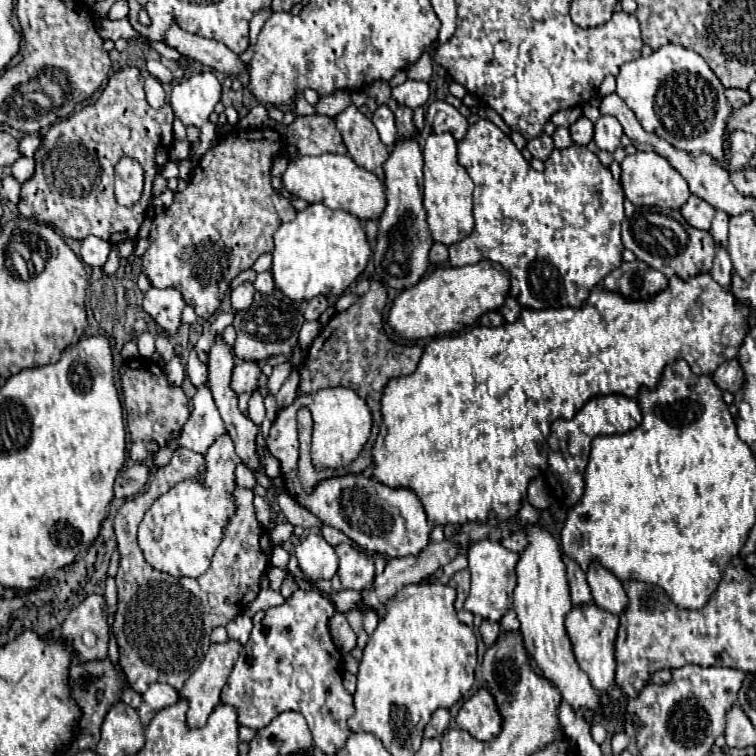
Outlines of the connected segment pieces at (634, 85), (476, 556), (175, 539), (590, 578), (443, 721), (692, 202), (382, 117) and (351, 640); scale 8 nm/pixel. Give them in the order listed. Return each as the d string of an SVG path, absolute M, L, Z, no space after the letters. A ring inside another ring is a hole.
M670 43L670 45L662 45L660 49L656 49L652 55L648 57L638 57L634 61L628 61L620 67L618 75L616 75L616 93L618 97L636 113L638 121L642 123L642 127L650 133L656 133L658 137L664 137L668 143L672 143L678 149L684 149L688 153L710 153L716 161L722 161L724 157L724 149L722 149L722 133L726 129L726 121L732 113L732 107L726 101L724 95L726 87L720 83L720 79L714 75L714 71L708 67L708 63L694 53L692 49L686 49L682 45ZM684 71L688 75L688 87L694 91L696 101L700 103L700 111L698 111L698 119L696 125L692 125L692 131L688 131L688 139L682 133L682 137L678 133L672 133L664 127L664 123L660 121L660 117L656 115L654 109L654 101L656 101L656 93L660 89L660 81L666 81L672 73L680 73Z
M478 541L472 543L468 547L468 569L472 573L472 589L466 597L464 609L474 613L474 615L482 615L484 619L490 621L500 621L502 615L512 607L512 593L516 587L516 563L518 563L520 555L506 549L502 543L498 541Z
M228 433L220 435L204 453L204 473L200 479L184 479L164 497L156 499L144 515L138 529L138 543L146 561L174 577L200 577L210 567L212 555L218 549L224 529L236 511L234 487L236 467L240 457Z
M592 561L586 571L586 581L590 585L594 603L602 609L608 609L610 613L620 615L620 609L624 609L624 601L628 601L624 597L620 579L612 571L602 567L598 561Z
M436 709L436 711L432 713L430 723L428 723L426 729L424 729L424 737L426 737L426 739L430 739L430 737L440 737L440 735L446 731L448 721L450 721L448 709Z
M692 195L692 197L684 203L684 207L680 209L680 213L682 213L682 217L684 217L692 227L704 229L704 231L710 229L712 219L714 219L714 207L708 205L704 199L696 197L696 195Z
M380 105L374 113L372 113L372 123L376 125L382 143L392 149L396 143L396 123L394 123L394 113L388 105Z
M336 613L336 617L332 617L330 629L332 629L334 643L342 653L350 653L356 647L356 633L352 631L352 627L348 625L348 621L342 613Z

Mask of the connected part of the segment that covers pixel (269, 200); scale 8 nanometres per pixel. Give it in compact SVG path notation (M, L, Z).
M316 113L310 117L296 117L294 123L288 125L286 141L274 129L262 129L260 135L254 131L236 129L236 131L220 137L218 143L208 153L204 153L204 157L198 161L188 187L182 193L176 193L174 203L160 217L156 217L152 221L150 247L142 255L142 263L144 263L142 273L146 273L150 277L150 283L154 287L180 289L184 301L188 305L192 305L200 317L208 317L218 309L230 281L240 271L250 269L252 263L262 253L272 253L272 249L274 249L272 237L274 237L276 229L284 221L290 221L296 215L296 211L286 201L286 197L276 195L276 191L270 185L272 161L282 151L282 147L288 143L294 143L298 147L298 155L346 153L342 135L336 129L334 119L316 115Z

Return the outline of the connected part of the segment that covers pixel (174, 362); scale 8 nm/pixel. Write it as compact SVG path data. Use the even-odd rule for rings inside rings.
M174 355L166 365L164 365L164 371L166 371L166 377L168 377L168 383L172 387L182 387L182 381L184 381L184 365L182 365L182 359L178 355Z

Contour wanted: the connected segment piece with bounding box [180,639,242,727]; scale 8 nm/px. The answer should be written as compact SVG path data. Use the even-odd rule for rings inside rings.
M228 639L226 643L212 643L210 649L208 649L208 653L206 653L206 657L204 657L204 661L198 665L198 669L184 683L180 695L186 697L188 699L188 705L190 705L188 715L186 715L190 727L204 725L206 719L208 719L208 715L212 713L212 709L220 703L222 687L226 685L226 679L228 679L234 663L236 663L240 651L242 651L242 645L238 641L234 641L234 639Z

